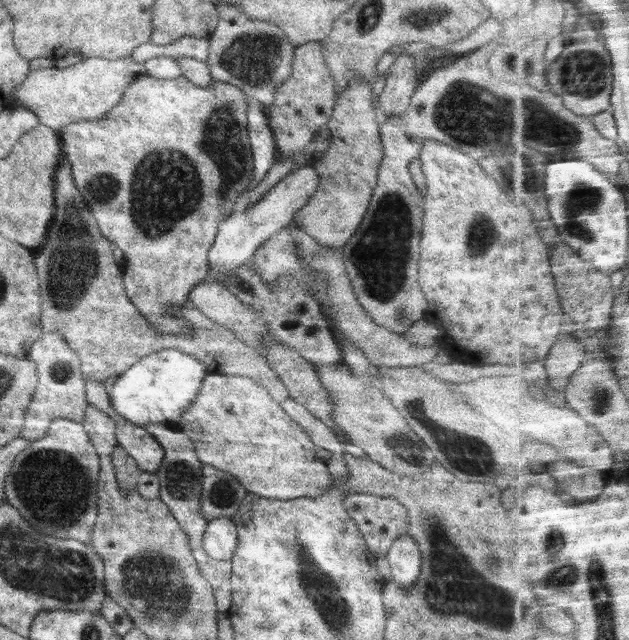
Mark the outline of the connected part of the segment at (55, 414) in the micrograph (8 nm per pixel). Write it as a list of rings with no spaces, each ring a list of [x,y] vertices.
[[[42,333],[42,336],[34,341],[29,357],[36,362],[38,383],[27,407],[20,436],[30,441],[44,437],[53,419],[71,419],[82,423],[87,406],[86,381],[76,351],[68,346],[68,342],[60,333]]]

